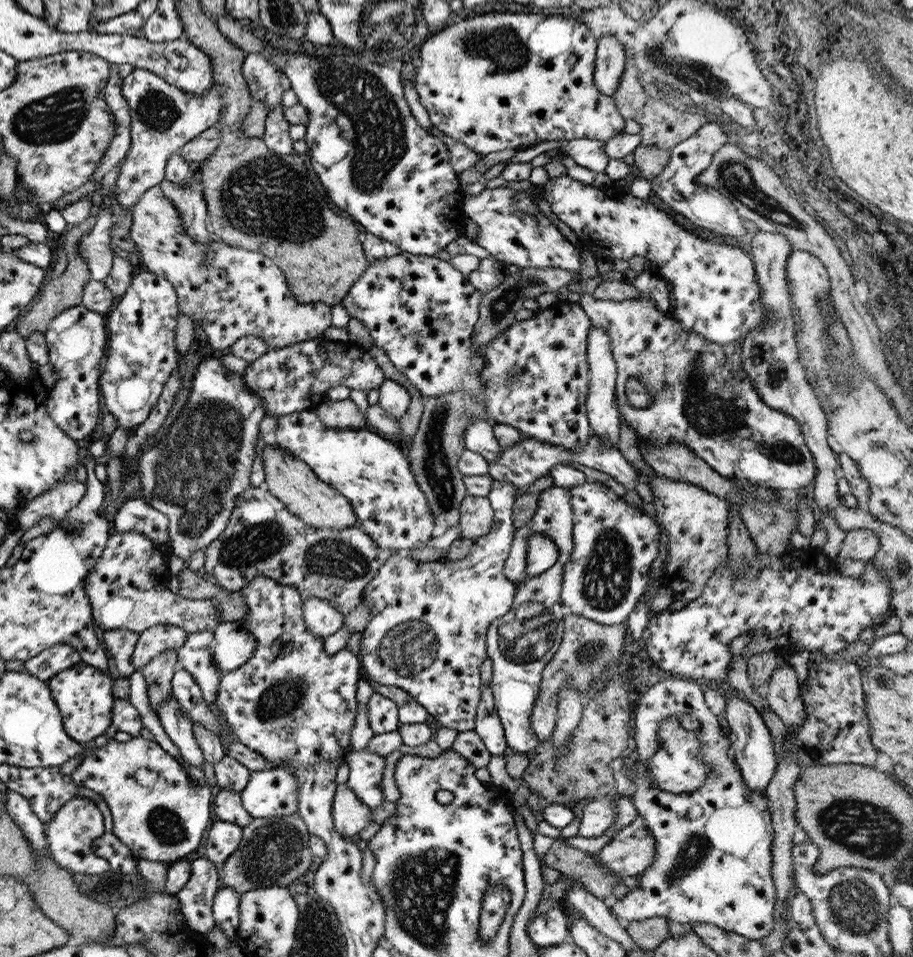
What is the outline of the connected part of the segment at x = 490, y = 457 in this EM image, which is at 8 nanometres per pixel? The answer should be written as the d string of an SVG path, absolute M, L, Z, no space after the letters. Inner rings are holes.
M477 417L471 419L463 431L463 446L481 455L488 463L493 463L503 451L503 447L497 444L492 425Z

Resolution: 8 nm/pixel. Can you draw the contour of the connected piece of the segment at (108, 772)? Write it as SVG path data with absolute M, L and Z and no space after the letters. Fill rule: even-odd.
M133 736L126 742L118 742L113 739L113 737L108 737L105 744L101 747L95 747L95 749L91 750L88 756L85 756L80 761L75 770L71 772L70 778L71 781L73 781L73 784L87 788L96 792L98 795L101 795L101 798L105 801L111 814L113 836L115 836L121 844L124 844L137 860L142 858L145 860L151 860L151 862L161 862L164 864L170 862L173 863L174 861L185 857L185 855L189 854L192 850L195 850L195 848L199 846L201 838L203 838L205 828L207 828L207 822L209 822L209 808L214 790L209 789L209 784L196 784L196 782L187 775L183 763L179 763L179 759L175 759L175 757L167 754L167 752L165 752L153 739L147 740L146 738L141 738L139 736ZM143 772L147 772L147 776L153 776L153 780L151 780L149 784L141 784L141 782L137 782L137 776L141 776Z

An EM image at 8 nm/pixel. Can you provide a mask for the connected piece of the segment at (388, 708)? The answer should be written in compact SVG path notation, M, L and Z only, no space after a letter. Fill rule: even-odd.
M377 692L367 699L367 720L373 734L383 734L397 730L397 705Z

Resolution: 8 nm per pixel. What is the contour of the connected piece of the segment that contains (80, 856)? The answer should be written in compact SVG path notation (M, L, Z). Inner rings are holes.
M73 797L53 813L49 821L43 822L45 840L49 854L59 867L72 873L99 875L110 870L108 862L93 851L93 841L103 834L103 820L100 810L93 801L83 797Z

